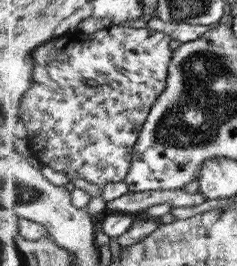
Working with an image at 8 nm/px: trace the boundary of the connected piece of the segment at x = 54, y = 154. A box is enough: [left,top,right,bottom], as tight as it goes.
[20,26,175,187]

